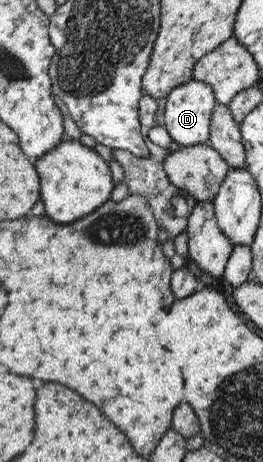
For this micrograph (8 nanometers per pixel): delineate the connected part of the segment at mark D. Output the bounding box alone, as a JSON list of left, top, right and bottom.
[160,80,217,147]

